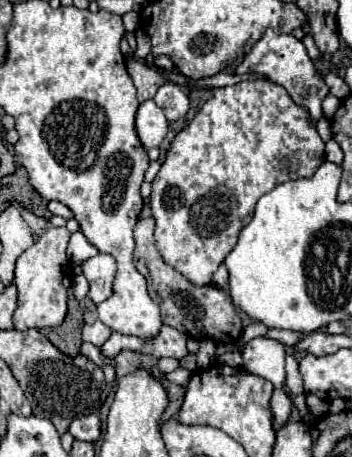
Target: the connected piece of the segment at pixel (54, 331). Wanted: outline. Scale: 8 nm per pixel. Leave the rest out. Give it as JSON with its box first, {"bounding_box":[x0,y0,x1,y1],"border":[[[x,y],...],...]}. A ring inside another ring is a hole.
{"bounding_box":[41,292,83,358],"border":[[[69,292],[69,310],[67,310],[63,324],[59,324],[57,328],[43,328],[41,332],[51,340],[53,346],[57,346],[63,354],[73,358],[79,354],[79,348],[83,342],[81,340],[81,326],[83,326],[81,306],[79,306],[77,298],[73,296],[73,292]]]}

